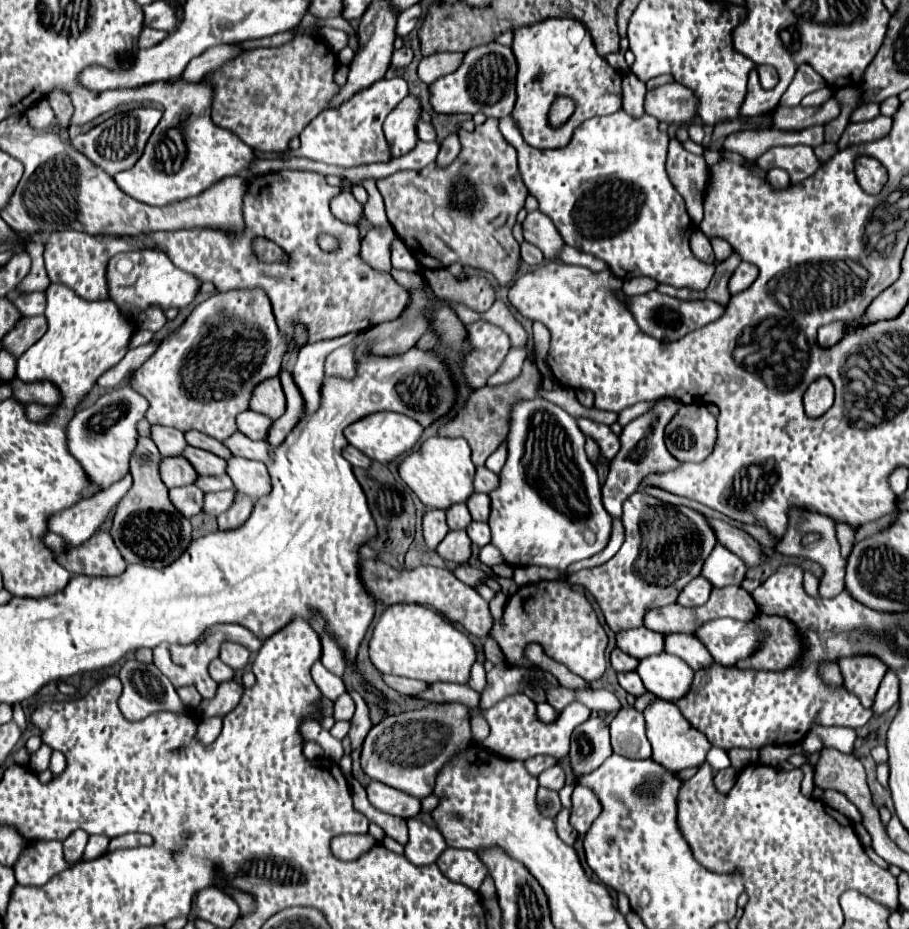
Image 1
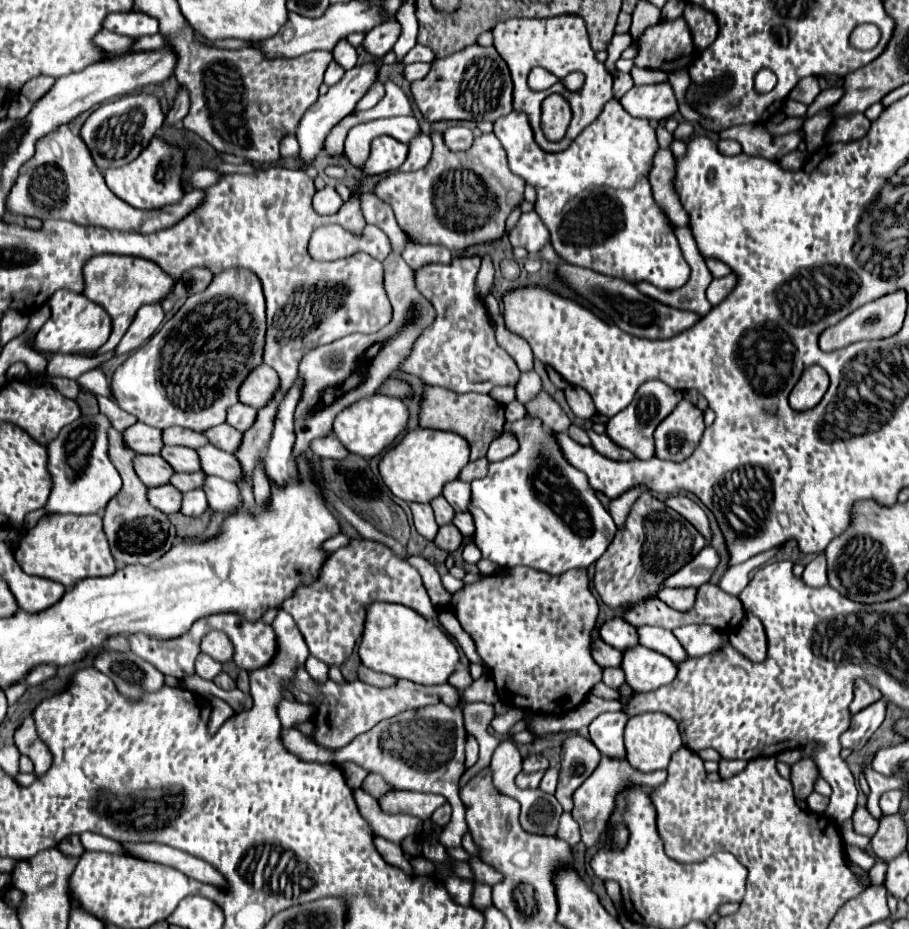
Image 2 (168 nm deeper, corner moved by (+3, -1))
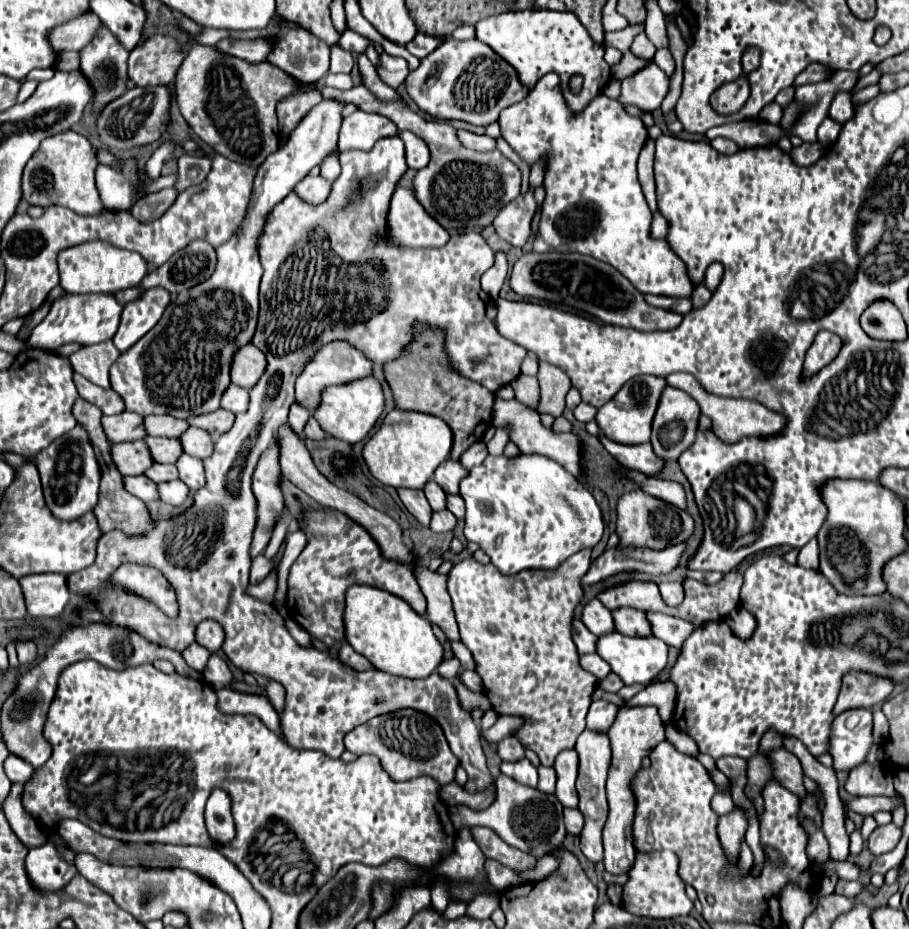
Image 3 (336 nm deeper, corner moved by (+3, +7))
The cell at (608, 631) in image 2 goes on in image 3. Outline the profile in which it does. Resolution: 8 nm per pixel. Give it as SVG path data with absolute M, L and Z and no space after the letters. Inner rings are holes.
M592 600L586 604L586 608L582 612L582 622L596 636L604 636L606 632L616 632L612 612L608 608L604 608L604 604L600 604L600 600Z

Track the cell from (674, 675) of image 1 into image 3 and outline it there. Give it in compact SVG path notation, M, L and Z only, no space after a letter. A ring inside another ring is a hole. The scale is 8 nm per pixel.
M612 632L600 636L598 654L612 666L612 672L616 672L624 684L650 684L668 664L668 646L654 636L632 638L620 632Z

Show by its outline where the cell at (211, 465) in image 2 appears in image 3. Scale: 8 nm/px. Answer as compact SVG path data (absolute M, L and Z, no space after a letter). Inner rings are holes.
M188 428L182 436L180 436L180 442L182 442L182 448L186 454L190 456L196 456L200 460L212 456L212 436L200 428Z

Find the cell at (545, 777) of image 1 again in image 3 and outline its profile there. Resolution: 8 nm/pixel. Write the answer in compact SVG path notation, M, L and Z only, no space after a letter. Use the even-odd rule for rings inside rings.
M538 766L538 772L540 772L540 782L538 782L538 788L546 794L552 794L554 792L554 786L556 786L556 772L554 768L548 768L548 766Z

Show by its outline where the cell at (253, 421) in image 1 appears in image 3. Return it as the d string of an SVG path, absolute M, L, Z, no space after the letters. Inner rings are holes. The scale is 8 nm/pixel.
M230 384L230 388L222 396L222 408L234 414L244 412L244 408L248 408L248 390L236 384Z

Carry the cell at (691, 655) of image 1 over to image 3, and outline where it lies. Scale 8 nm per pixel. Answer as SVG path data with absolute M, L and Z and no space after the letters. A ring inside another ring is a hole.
M618 608L612 612L616 632L622 632L626 636L652 636L652 624L648 624L648 618L644 612L634 608Z

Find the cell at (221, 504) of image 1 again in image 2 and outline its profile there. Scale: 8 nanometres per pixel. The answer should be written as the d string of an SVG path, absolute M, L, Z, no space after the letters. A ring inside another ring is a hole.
M190 490L182 494L182 506L180 506L180 514L184 516L200 516L204 510L208 508L206 496L202 490Z

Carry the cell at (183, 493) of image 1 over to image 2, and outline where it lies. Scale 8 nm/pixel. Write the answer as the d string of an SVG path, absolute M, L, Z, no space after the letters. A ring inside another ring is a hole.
M170 484L148 488L148 502L164 514L172 514L180 510L180 492Z

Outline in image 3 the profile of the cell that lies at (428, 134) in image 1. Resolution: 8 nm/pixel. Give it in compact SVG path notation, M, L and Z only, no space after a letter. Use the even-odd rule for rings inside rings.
M354 112L342 122L338 150L370 150L376 140L396 134L396 124L392 124L386 116L374 112Z

